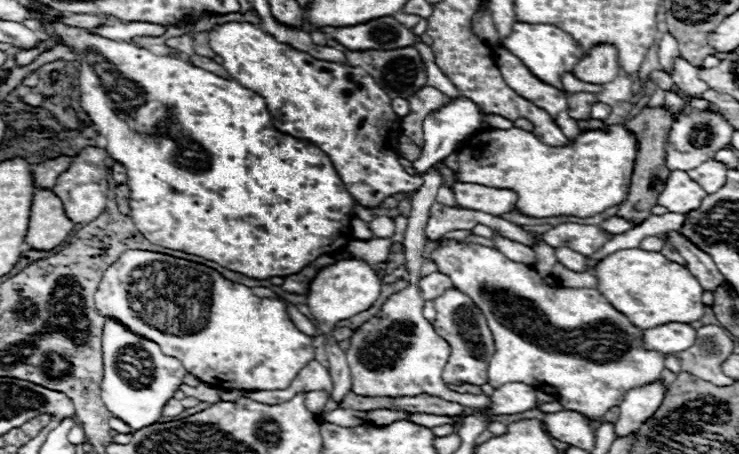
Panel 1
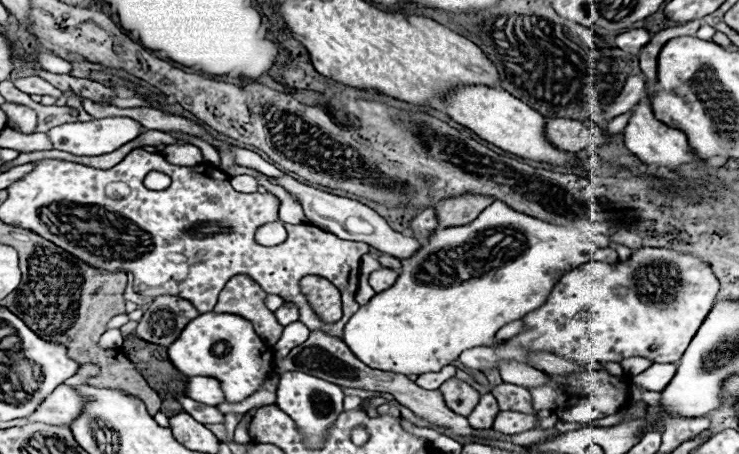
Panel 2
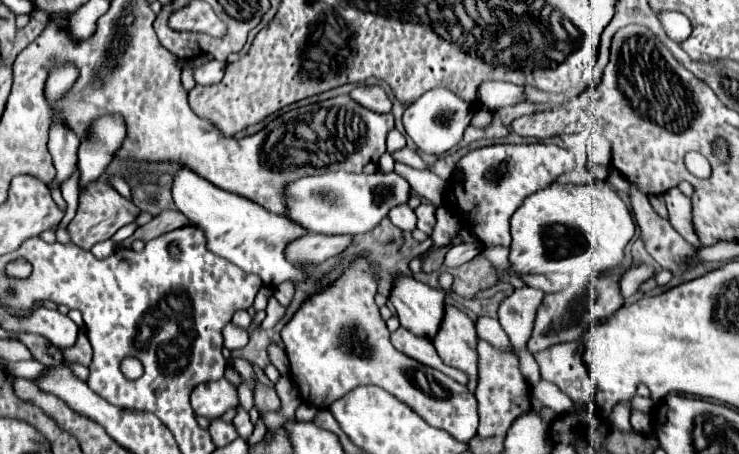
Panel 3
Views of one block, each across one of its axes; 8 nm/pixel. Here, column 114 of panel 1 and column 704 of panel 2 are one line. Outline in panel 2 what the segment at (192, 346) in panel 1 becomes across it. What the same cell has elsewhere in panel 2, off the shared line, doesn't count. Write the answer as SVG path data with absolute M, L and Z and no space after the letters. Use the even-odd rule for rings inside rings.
M640 248L636 252L632 252L630 260L626 262L616 262L616 264L606 264L606 262L598 262L598 260L590 260L588 264L582 264L578 268L572 268L570 272L566 272L564 276L560 276L560 280L554 284L550 296L546 298L546 304L542 304L542 308L536 308L534 312L528 312L522 322L524 322L524 330L504 342L498 342L496 346L478 346L478 348L470 348L466 352L460 354L460 362L466 366L466 368L472 368L472 370L480 370L480 372L488 372L488 370L498 370L498 362L500 360L518 360L518 362L524 362L524 364L530 364L530 358L526 356L526 352L530 352L530 348L534 348L534 352L554 352L556 356L566 356L566 360L574 360L578 364L588 364L588 362L622 362L624 358L632 358L632 356L642 356L642 358L648 358L652 362L678 362L682 352L688 348L690 340L696 336L698 328L702 326L702 320L710 314L714 302L716 302L716 294L720 290L720 282L718 278L714 276L710 264L698 260L696 256L692 254L682 254L682 252L676 252L676 250L668 250L668 248ZM652 346L658 346L658 350L650 350Z

